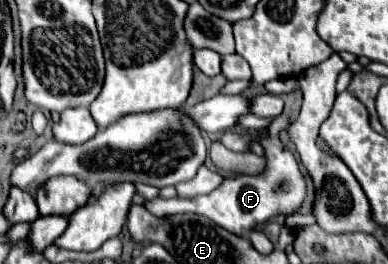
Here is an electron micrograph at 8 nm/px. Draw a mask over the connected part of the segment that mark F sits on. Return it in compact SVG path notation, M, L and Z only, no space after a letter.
M283 115L276 117L269 128L269 138L261 140L265 148L265 158L267 158L267 172L255 174L255 176L237 176L237 178L225 178L219 188L205 196L197 198L155 198L147 200L145 208L155 214L155 216L171 216L171 214L201 214L207 216L209 220L215 220L215 224L227 228L229 232L235 232L237 236L247 236L255 226L265 224L271 216L275 214L291 214L295 212L301 202L305 200L305 180L299 172L299 166L293 158L293 154L279 142L279 133L287 126L287 118Z

